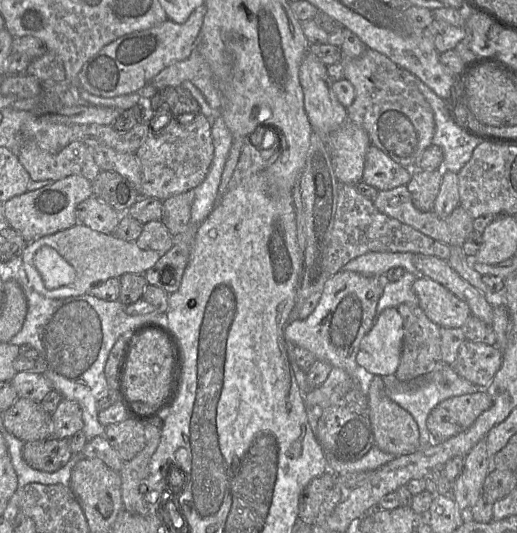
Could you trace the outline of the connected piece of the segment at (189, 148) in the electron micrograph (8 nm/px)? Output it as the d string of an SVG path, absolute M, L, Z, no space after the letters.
M195 116L182 117L178 121L160 125L160 128L150 122L149 134L135 153L140 161L142 172L140 197L151 197L164 201L173 195L196 188L205 179L214 157L212 126L207 117L206 119L195 119Z

